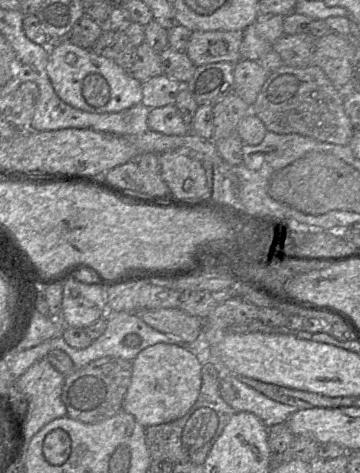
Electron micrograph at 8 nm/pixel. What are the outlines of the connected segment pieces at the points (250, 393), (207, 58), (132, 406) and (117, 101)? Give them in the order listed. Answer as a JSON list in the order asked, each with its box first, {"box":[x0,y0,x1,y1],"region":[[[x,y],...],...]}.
[{"box":[219,373,300,427],"region":[[[233,373],[221,380],[219,391],[222,399],[236,412],[256,415],[266,427],[285,423],[300,408],[276,402],[248,385],[240,382]]]},{"box":[185,31,243,66],"region":[[[194,31],[185,53],[195,66],[217,62],[237,63],[243,31]]]},{"box":[122,343,201,428],"region":[[[157,343],[145,348],[131,362],[130,384],[122,410],[132,415],[144,428],[183,417],[199,396],[201,369],[198,358],[178,345]]]},{"box":[47,38,142,113],"region":[[[66,38],[54,43],[48,52],[47,75],[57,96],[66,104],[90,113],[115,113],[142,101],[142,83],[127,74],[113,60],[95,54],[91,49],[75,46]]]}]

